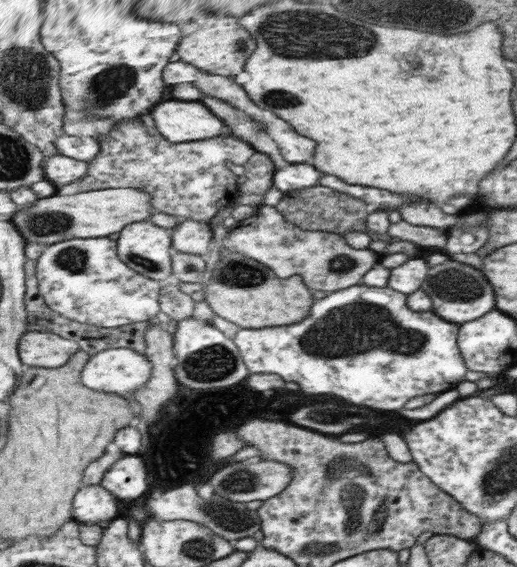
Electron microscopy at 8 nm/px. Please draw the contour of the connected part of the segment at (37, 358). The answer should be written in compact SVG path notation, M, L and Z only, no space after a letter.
M35 330L21 340L20 354L27 367L61 368L81 349L79 343L60 334Z

